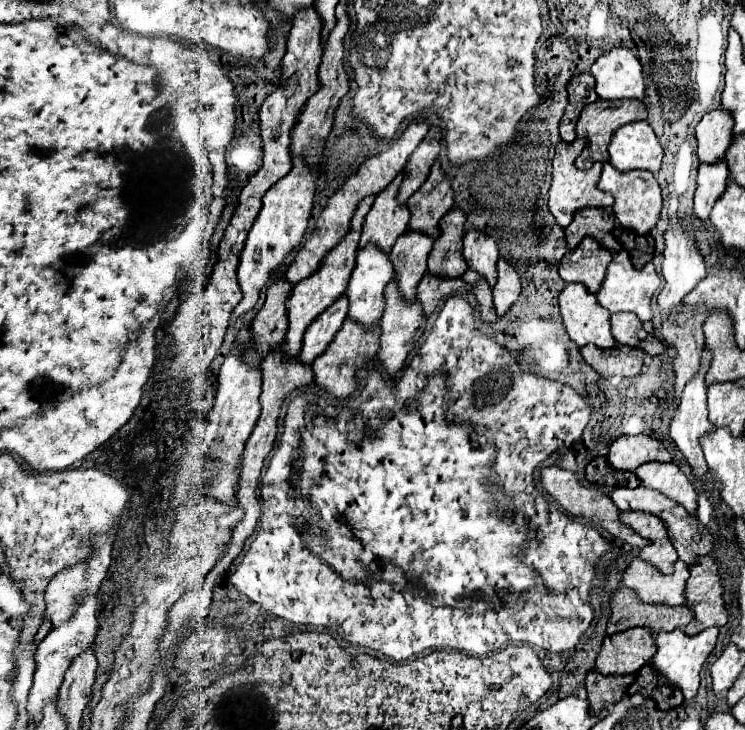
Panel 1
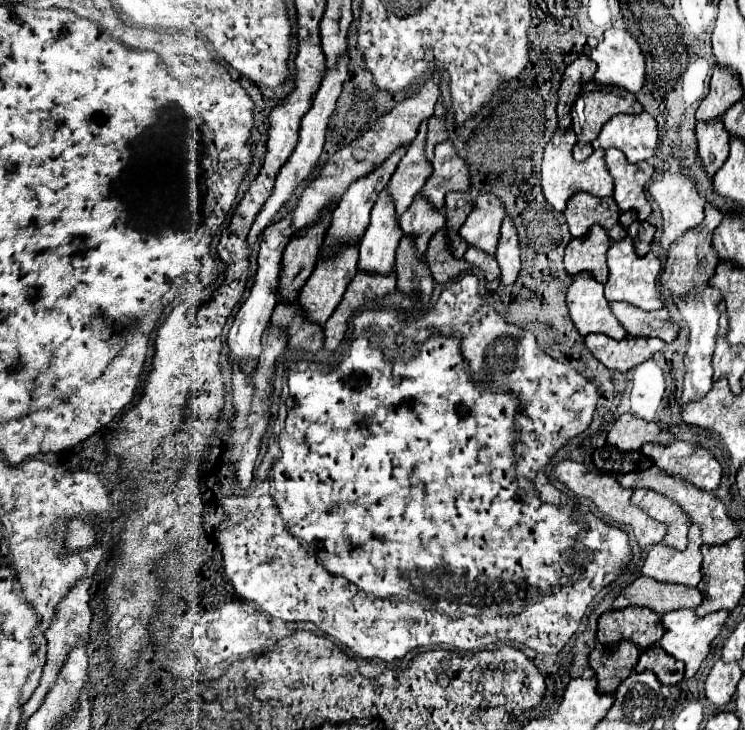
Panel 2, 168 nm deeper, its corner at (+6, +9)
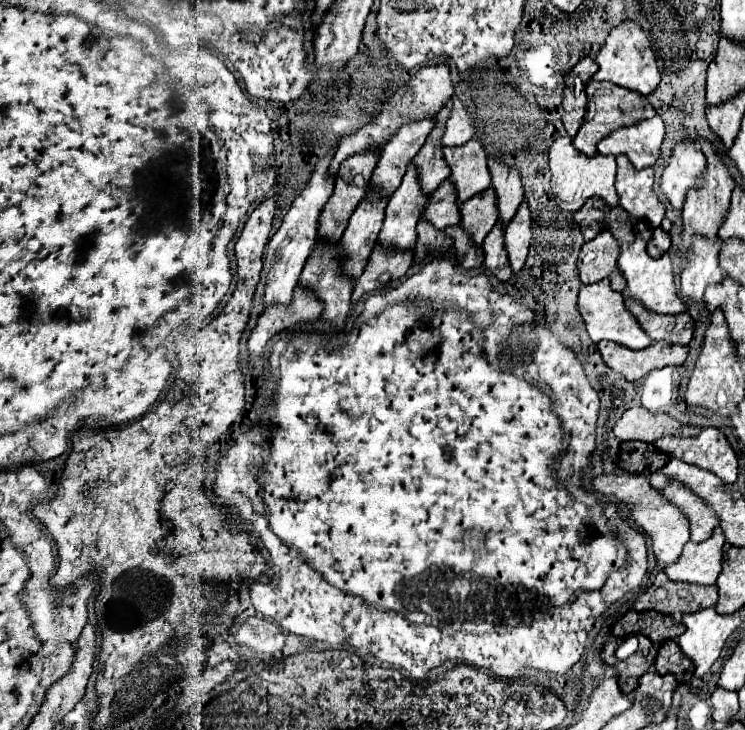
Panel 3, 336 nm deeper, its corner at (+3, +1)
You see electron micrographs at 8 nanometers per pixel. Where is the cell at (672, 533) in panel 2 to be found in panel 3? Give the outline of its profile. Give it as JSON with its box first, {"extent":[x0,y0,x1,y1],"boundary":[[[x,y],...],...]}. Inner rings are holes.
{"extent":[648,473,718,543],"boundary":[[[652,473],[648,479],[658,493],[662,493],[670,503],[674,503],[674,507],[678,507],[686,515],[690,523],[690,541],[702,543],[712,535],[712,529],[718,525],[718,519],[702,499],[698,499],[690,489],[682,487],[682,483],[668,481],[664,475]]]}

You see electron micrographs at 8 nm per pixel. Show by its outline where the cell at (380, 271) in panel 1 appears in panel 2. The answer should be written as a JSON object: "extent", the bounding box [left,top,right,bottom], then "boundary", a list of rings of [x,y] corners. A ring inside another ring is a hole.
{"extent":[359,189,403,275],"boundary":[[[383,189],[371,211],[371,223],[359,241],[359,271],[387,275],[393,271],[395,251],[403,237],[391,193]]]}

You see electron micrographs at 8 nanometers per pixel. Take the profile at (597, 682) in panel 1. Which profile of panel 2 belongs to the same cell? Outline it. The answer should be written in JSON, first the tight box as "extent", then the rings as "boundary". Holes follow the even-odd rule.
{"extent":[589,641,639,693],"boundary":[[[623,641],[623,663],[615,663],[615,657],[611,653],[591,653],[589,665],[595,671],[595,679],[599,681],[599,691],[601,693],[615,693],[619,683],[627,679],[639,661],[639,649],[633,649],[635,643]]]}

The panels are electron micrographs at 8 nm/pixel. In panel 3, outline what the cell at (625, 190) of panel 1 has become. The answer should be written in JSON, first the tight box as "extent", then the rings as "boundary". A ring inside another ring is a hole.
{"extent":[616,155,664,227],"boundary":[[[626,155],[616,157],[616,191],[618,203],[636,219],[648,219],[652,227],[658,227],[664,217],[664,205],[652,193],[654,171],[652,169],[634,169]]]}

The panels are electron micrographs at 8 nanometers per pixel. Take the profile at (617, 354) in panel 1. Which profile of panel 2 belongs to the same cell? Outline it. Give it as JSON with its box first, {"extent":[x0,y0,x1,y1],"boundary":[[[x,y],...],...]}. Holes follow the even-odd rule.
{"extent":[585,333,665,371],"boundary":[[[591,333],[585,337],[585,345],[607,369],[629,371],[661,351],[665,347],[665,341],[647,337],[629,337],[615,341],[603,333]]]}

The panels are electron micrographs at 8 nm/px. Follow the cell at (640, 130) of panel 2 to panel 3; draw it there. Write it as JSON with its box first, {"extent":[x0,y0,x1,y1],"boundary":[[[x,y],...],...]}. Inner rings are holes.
{"extent":[598,115,664,169],"boundary":[[[656,115],[632,127],[622,127],[598,143],[602,155],[626,155],[636,169],[652,167],[660,157],[664,123]]]}

